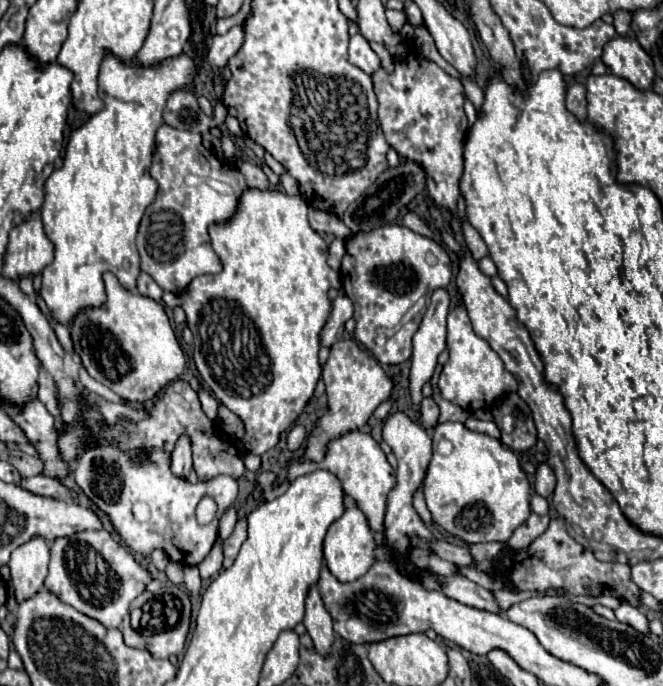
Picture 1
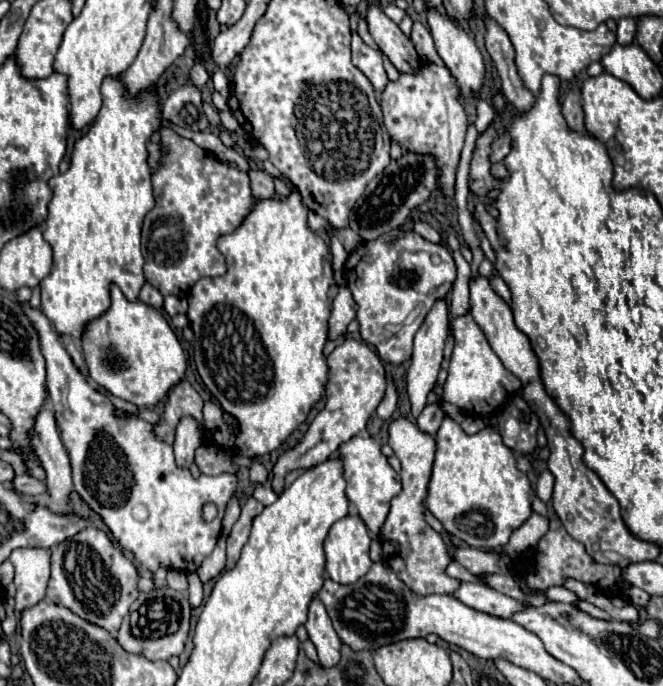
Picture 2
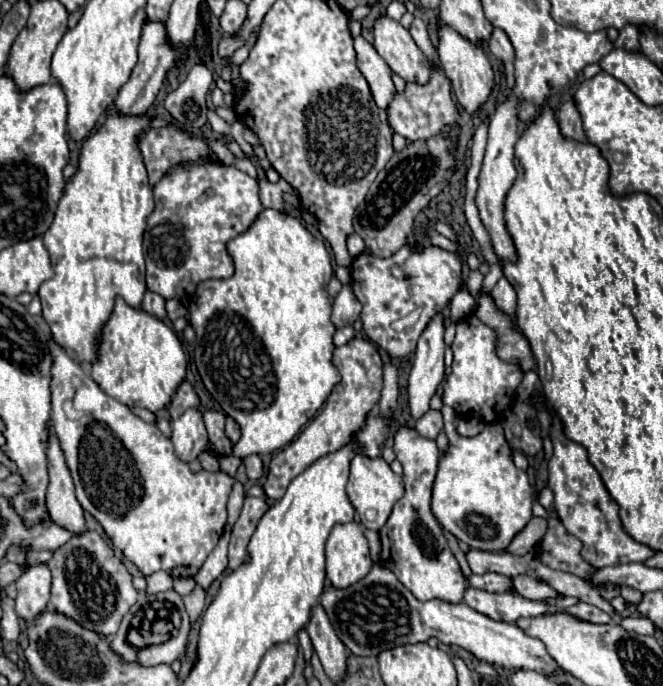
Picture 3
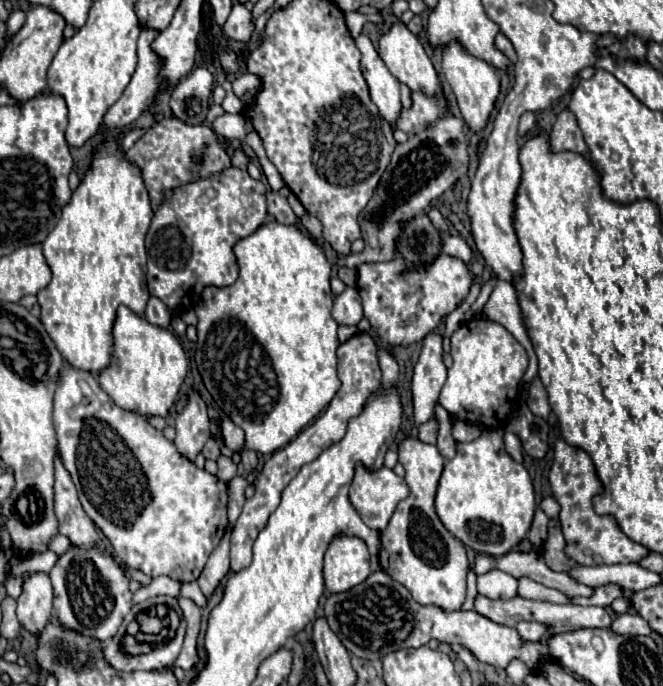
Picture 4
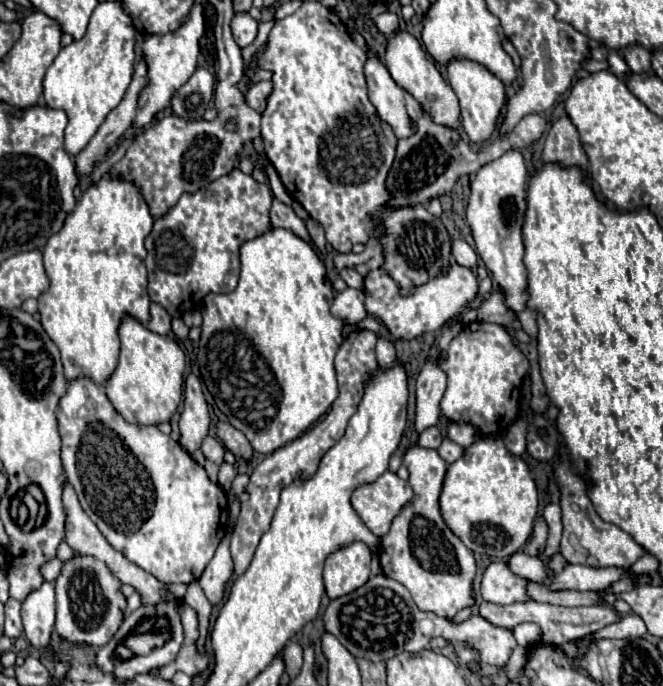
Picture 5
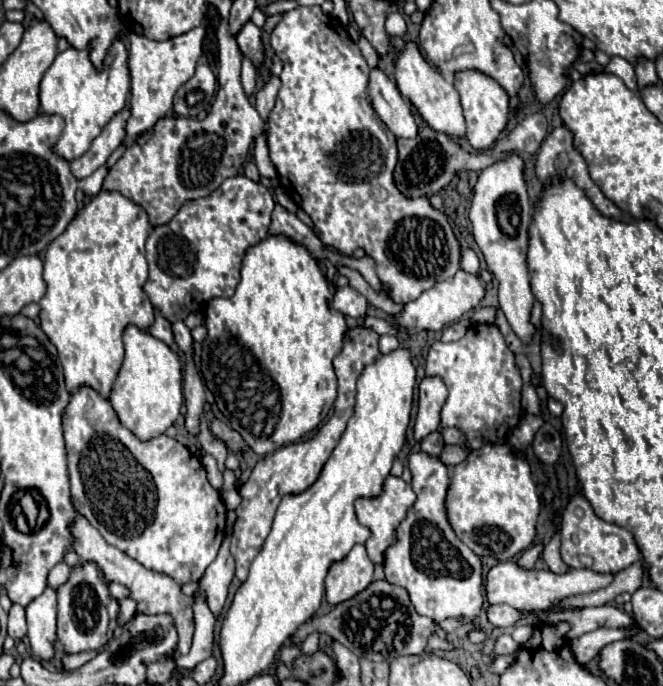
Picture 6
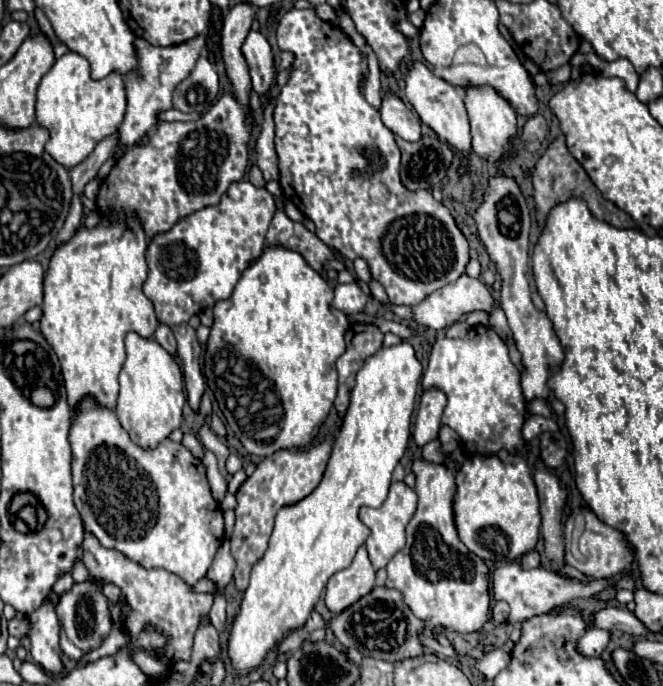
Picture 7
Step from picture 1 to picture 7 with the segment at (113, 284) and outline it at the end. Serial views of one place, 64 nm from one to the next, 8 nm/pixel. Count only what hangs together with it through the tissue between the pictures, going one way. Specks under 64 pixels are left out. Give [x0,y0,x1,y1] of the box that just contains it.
[116,332,186,450]

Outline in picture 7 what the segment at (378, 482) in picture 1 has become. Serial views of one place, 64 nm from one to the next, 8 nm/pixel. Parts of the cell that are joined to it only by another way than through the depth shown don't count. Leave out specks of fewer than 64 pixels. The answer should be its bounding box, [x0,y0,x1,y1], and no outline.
[360,482,418,570]

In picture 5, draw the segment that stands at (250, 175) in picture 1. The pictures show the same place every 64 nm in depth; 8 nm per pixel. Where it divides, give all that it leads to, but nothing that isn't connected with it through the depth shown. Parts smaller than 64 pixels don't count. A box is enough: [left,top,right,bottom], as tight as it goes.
[270,198,314,244]

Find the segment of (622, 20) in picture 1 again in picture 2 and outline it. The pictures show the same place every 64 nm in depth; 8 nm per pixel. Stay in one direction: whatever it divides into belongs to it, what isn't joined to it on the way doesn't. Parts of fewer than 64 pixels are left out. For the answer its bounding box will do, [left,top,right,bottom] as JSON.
[618,18,636,46]

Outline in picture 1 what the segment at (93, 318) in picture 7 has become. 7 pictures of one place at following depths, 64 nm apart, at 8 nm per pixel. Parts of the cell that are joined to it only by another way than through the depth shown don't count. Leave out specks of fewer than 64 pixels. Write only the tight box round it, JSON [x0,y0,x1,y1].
[42,54,196,326]

